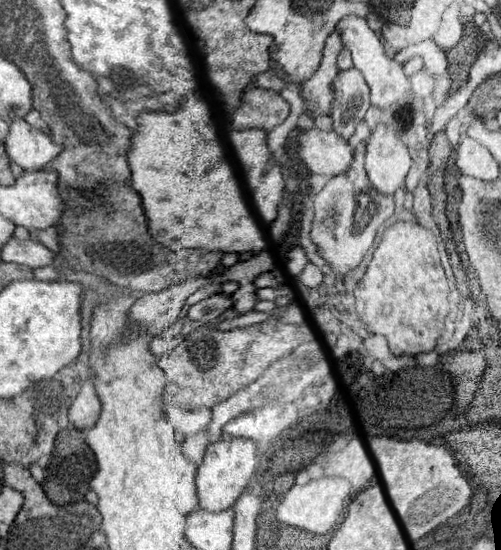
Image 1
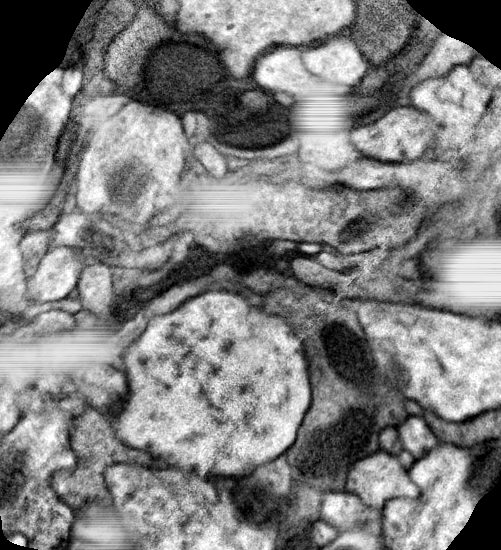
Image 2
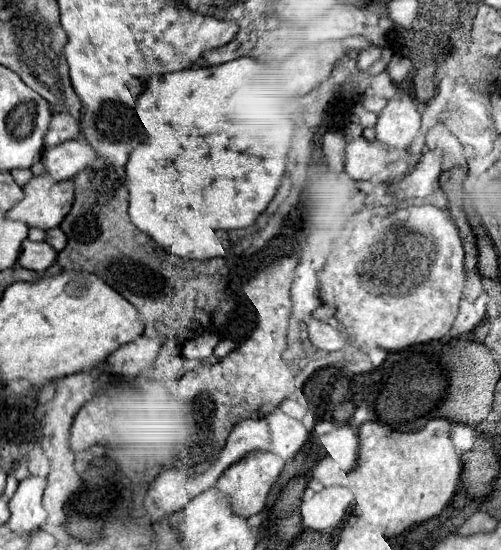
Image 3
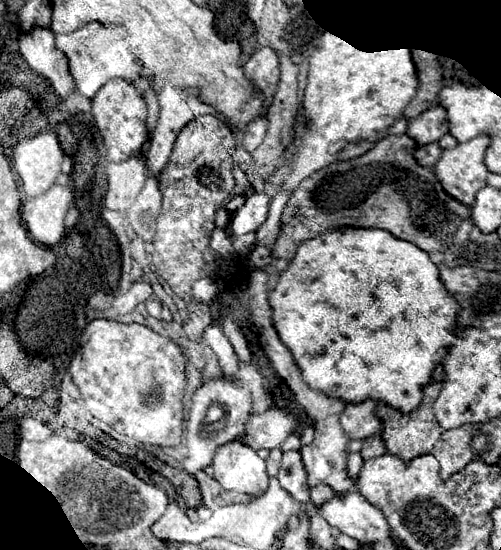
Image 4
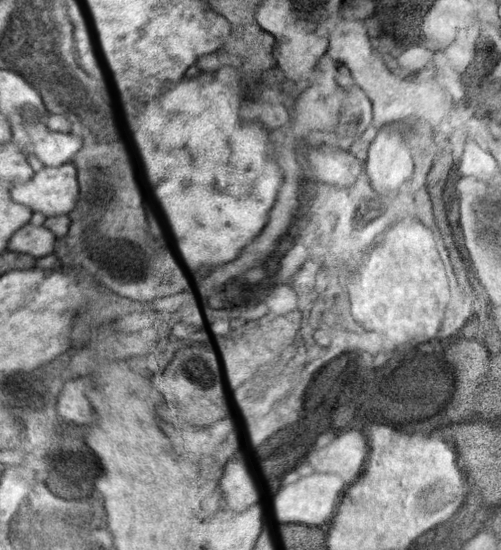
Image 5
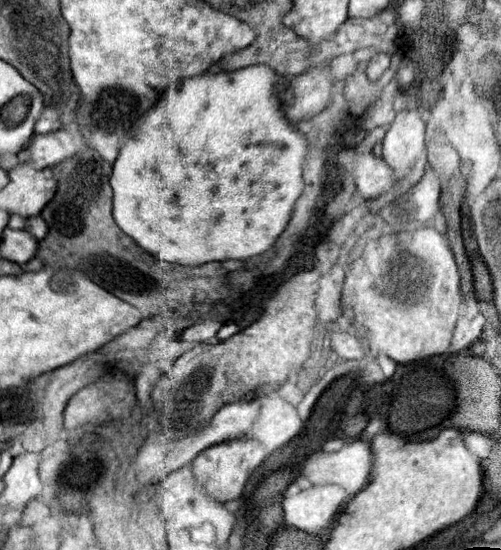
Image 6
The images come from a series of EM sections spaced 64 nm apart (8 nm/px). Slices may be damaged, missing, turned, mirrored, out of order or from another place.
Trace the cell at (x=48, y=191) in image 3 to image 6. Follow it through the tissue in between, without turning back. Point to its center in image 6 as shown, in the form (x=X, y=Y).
(x=28, y=191)

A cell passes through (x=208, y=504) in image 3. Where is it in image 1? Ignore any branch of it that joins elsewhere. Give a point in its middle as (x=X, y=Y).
(x=213, y=534)

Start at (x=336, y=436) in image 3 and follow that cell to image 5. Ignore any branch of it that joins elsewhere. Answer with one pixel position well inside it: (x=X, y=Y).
(x=346, y=458)

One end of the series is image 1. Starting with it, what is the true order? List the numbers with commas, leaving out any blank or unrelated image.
1, 5, 4, 2, 6, 3

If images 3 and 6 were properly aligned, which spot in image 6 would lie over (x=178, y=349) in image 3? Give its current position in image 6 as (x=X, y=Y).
(x=177, y=335)

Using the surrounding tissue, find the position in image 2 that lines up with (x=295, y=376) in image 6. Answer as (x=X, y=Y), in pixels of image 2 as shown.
(x=280, y=176)

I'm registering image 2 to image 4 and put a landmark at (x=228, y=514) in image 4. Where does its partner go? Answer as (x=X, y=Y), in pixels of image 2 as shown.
(x=14, y=263)

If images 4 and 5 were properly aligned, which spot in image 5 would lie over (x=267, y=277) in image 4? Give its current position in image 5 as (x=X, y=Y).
(x=214, y=270)

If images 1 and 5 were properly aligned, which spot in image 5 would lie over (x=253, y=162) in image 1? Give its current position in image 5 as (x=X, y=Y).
(x=250, y=161)

